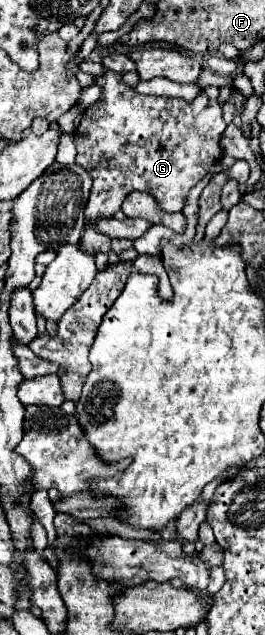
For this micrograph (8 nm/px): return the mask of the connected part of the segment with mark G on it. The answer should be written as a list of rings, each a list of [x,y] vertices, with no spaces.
[[[106,70],[102,76],[94,76],[94,82],[102,88],[102,96],[98,102],[84,110],[80,124],[74,130],[74,144],[78,150],[76,162],[86,168],[94,180],[84,210],[86,218],[112,218],[120,210],[126,196],[134,190],[154,196],[154,200],[166,212],[182,210],[188,192],[210,172],[214,162],[222,156],[220,138],[226,128],[222,120],[222,106],[216,100],[206,98],[204,92],[200,92],[190,104],[182,98],[138,94],[132,86],[122,82],[122,74],[110,70]]]

